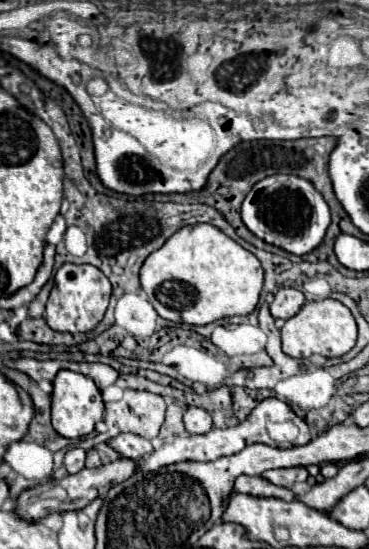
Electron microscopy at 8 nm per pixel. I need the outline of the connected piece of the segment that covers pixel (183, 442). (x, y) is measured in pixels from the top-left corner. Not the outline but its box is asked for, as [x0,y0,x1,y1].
[137,397,311,471]

